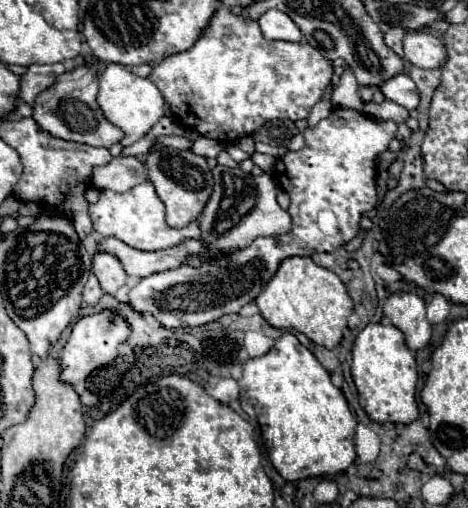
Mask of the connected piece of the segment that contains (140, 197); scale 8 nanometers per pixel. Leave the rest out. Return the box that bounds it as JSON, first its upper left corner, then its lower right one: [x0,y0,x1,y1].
[89,182,203,252]

